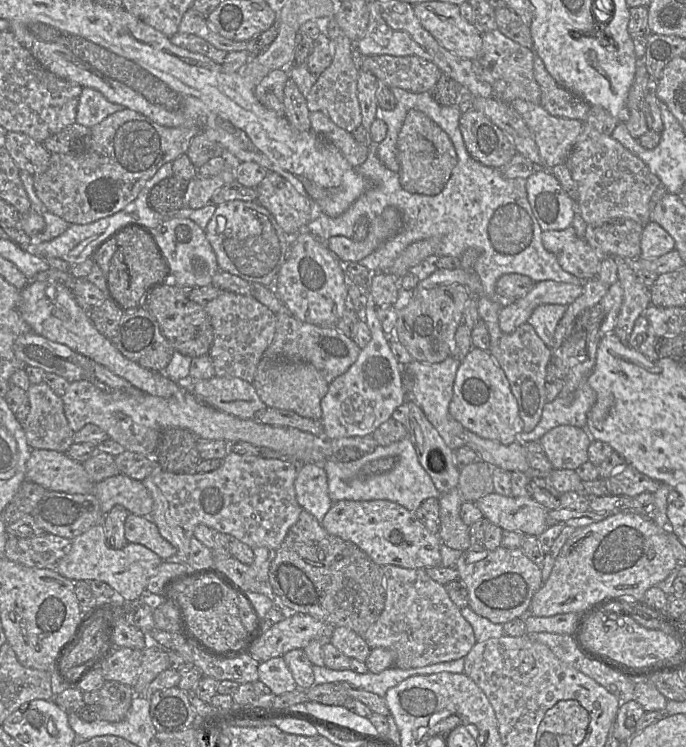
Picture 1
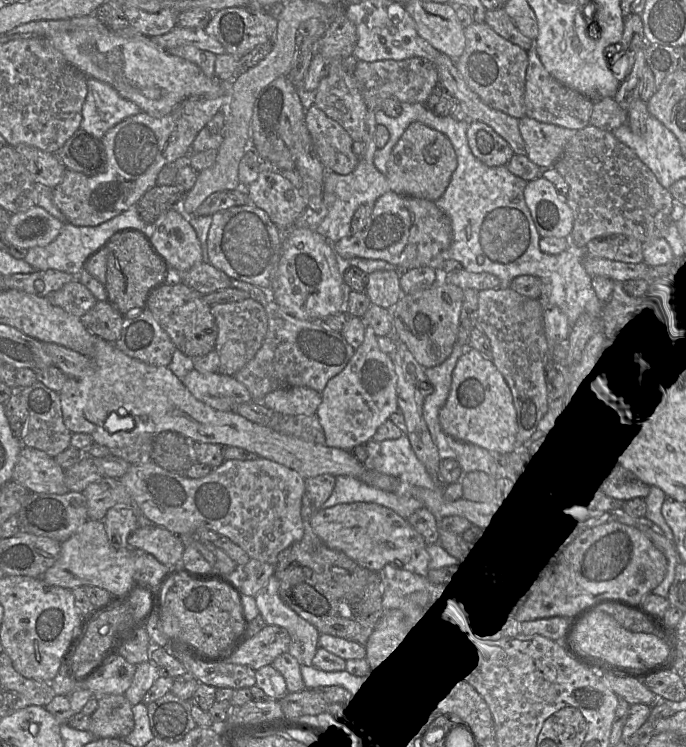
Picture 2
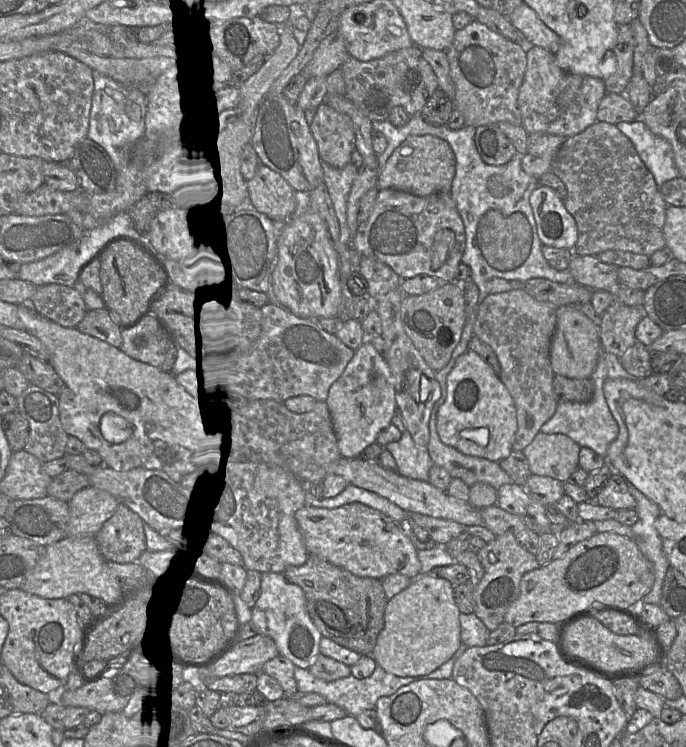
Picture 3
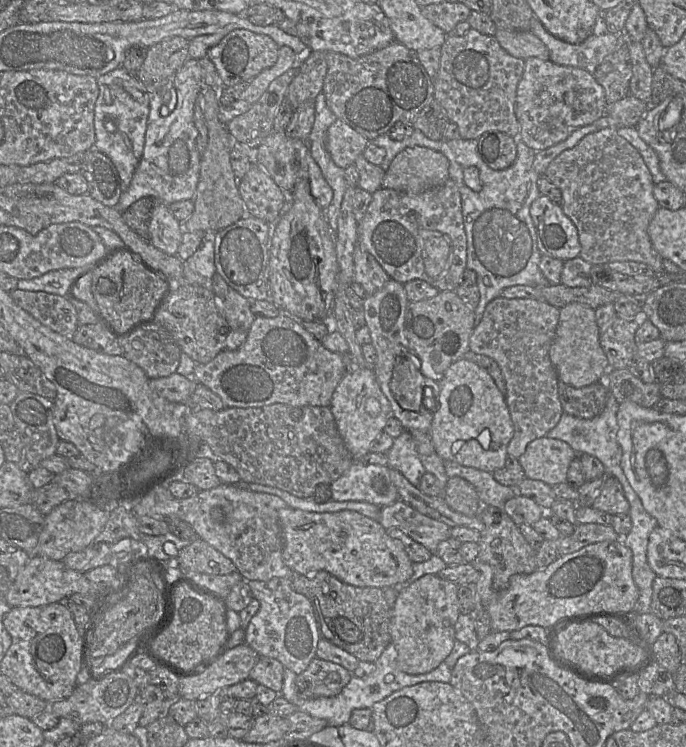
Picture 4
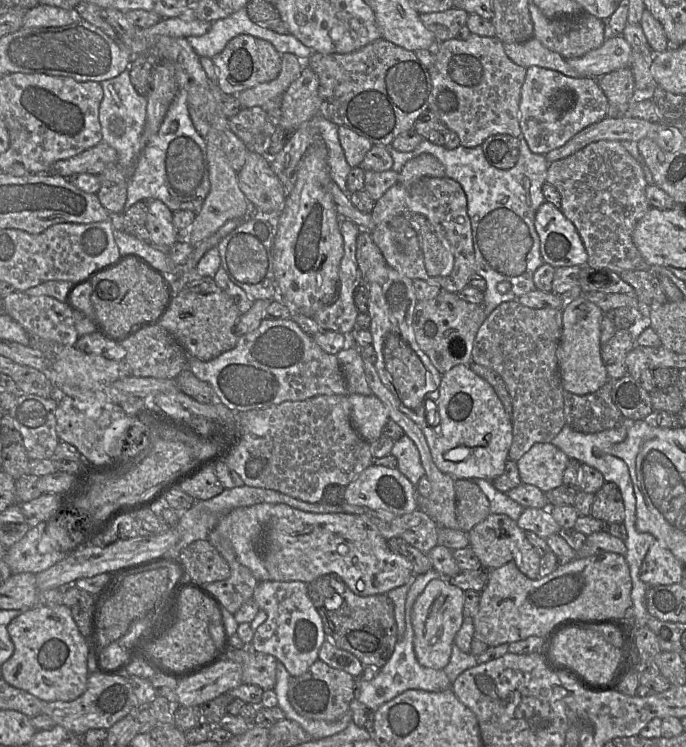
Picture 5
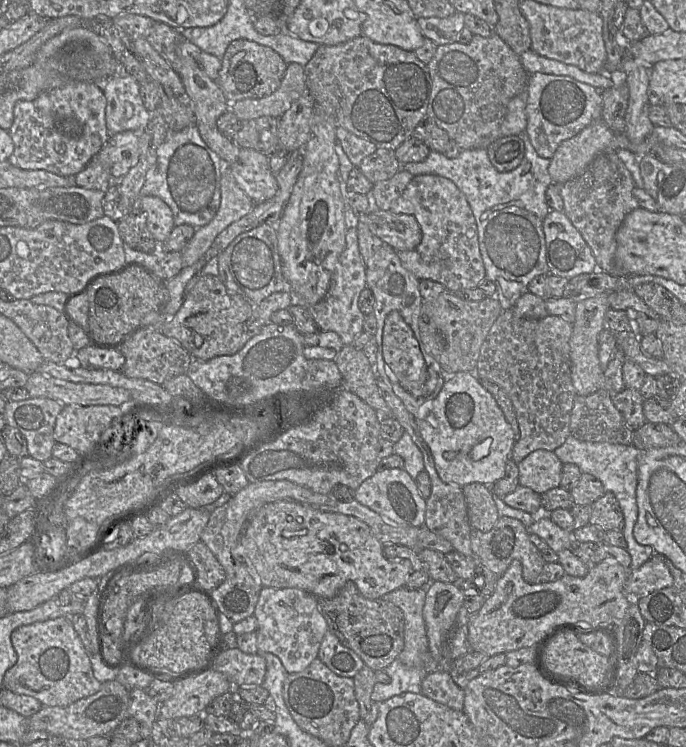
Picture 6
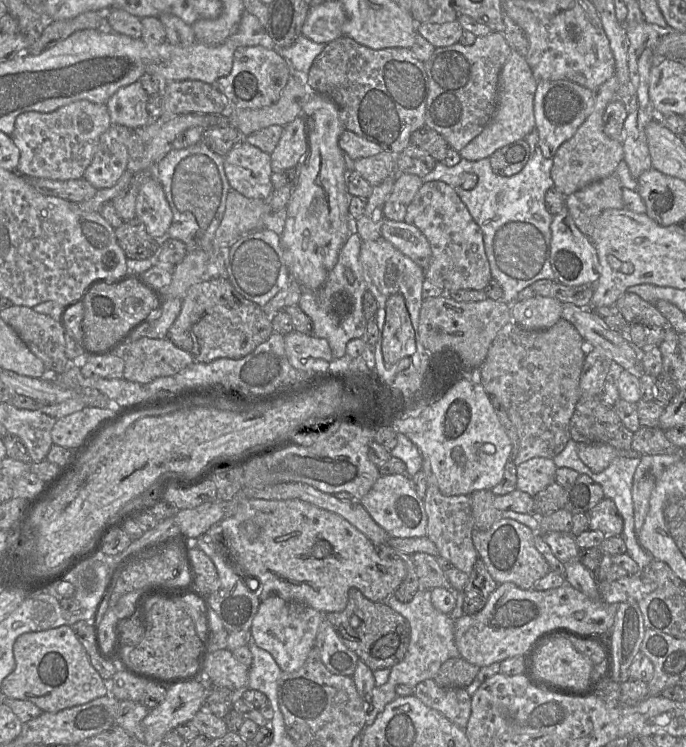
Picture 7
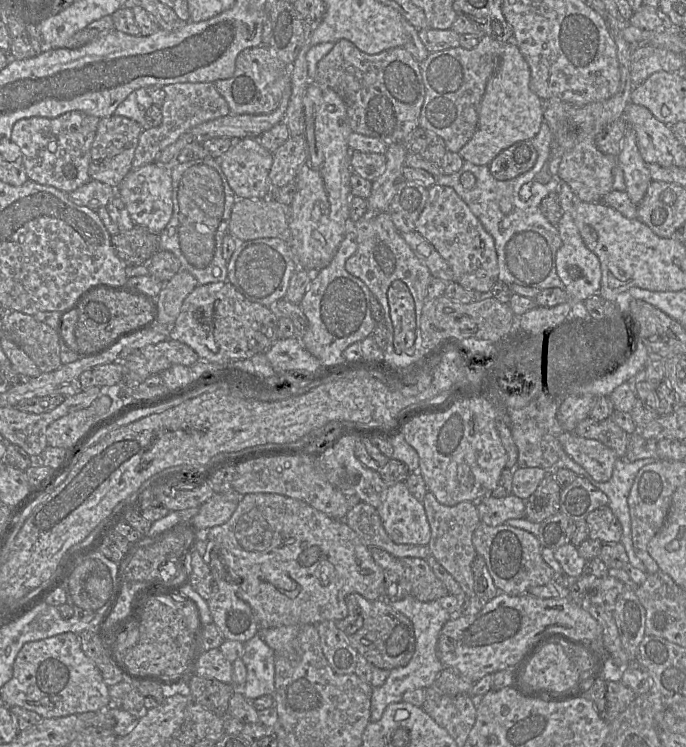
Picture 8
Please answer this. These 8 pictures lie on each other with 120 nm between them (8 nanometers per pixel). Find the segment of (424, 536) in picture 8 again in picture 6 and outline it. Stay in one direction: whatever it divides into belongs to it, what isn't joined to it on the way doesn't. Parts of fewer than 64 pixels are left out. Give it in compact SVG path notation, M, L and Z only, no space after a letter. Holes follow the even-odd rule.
M404 469L378 470L353 491L353 499L399 526L424 526L426 499L422 498L415 480Z

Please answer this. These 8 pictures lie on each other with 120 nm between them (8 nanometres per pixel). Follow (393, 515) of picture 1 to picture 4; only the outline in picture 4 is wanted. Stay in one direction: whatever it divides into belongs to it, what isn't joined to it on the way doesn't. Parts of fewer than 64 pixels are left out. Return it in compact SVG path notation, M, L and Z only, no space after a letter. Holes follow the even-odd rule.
M291 507L279 511L283 534L283 560L296 574L326 571L357 587L400 588L413 574L413 562L401 541L390 537L378 522L358 512L316 513Z

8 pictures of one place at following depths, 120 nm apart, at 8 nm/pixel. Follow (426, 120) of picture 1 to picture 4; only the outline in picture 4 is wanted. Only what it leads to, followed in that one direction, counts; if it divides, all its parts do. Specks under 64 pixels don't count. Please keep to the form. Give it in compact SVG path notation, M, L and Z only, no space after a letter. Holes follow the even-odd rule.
M423 146L399 152L385 171L382 188L420 194L450 179L449 160L441 152Z

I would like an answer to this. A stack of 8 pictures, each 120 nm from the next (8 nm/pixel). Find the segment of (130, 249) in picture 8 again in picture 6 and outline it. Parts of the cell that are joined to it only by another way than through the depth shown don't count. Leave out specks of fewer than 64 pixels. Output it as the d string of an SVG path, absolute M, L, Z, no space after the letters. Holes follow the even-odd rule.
M135 207L117 226L124 243L137 251L153 254L157 240L147 228L145 211Z

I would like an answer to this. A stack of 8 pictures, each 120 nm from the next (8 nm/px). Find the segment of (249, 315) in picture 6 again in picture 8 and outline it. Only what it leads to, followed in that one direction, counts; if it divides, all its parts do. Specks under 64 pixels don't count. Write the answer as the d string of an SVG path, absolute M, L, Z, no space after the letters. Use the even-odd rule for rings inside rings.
M228 281L198 285L183 301L169 339L191 347L201 360L227 364L266 353L278 340L279 315L245 298Z

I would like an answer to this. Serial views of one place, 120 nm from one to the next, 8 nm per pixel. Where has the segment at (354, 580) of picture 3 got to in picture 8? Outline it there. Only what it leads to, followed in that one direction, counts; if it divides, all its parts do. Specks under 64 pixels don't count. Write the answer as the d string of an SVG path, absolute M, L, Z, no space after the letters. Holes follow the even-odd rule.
M358 593L346 596L348 615L334 621L336 627L343 632L348 643L374 667L392 670L406 666L411 660L416 637L411 620L391 607L386 599L367 600Z

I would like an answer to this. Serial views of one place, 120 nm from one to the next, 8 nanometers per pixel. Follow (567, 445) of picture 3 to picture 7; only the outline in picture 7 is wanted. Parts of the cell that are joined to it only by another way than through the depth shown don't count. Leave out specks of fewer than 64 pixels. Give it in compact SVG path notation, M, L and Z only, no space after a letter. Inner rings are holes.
M536 457L517 466L516 489L534 497L555 482L557 467L553 459Z

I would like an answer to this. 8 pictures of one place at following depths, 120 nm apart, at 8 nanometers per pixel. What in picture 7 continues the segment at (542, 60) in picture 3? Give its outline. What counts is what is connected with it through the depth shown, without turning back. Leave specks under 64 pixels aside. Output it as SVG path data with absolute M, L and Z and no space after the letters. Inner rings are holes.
M569 80L538 81L534 96L535 129L545 158L553 158L558 148L575 134L595 105L595 92Z

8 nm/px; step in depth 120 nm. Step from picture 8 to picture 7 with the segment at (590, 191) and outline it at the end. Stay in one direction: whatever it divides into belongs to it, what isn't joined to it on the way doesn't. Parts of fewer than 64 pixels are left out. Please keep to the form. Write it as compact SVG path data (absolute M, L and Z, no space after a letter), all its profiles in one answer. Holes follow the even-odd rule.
M614 74L595 91L595 105L575 134L564 142L553 157L551 178L554 186L566 197L585 186L615 173L624 158L623 144L608 137L603 130L603 114L608 104L616 98L620 84Z

